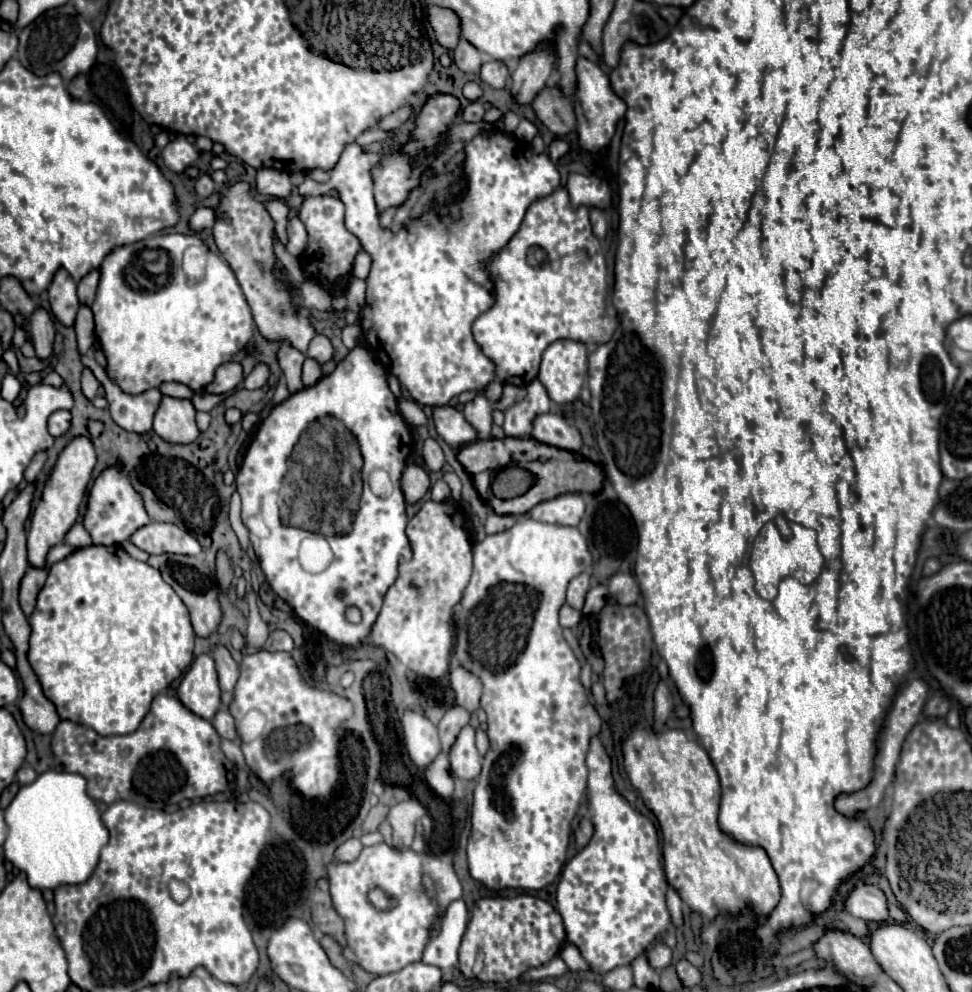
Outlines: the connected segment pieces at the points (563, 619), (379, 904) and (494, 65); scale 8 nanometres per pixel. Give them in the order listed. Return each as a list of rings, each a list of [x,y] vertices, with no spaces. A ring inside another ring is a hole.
[[[564,604],[562,608],[560,608],[560,624],[564,626],[564,628],[574,628],[578,622],[580,622],[580,610],[574,610],[572,606],[568,606],[568,604]]]
[[[372,888],[372,892],[368,892],[368,902],[376,908],[376,910],[388,910],[392,908],[392,904],[396,904],[396,898],[392,896],[384,896],[384,892],[380,892],[380,888]]]
[[[490,60],[482,66],[482,72],[480,72],[482,80],[492,86],[492,88],[504,88],[510,72],[508,72],[508,66],[504,62],[498,62],[498,60]]]

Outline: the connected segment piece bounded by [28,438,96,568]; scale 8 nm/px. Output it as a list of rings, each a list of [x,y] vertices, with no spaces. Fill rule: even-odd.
[[[74,438],[60,454],[56,468],[52,470],[44,492],[42,500],[32,512],[32,524],[28,532],[28,562],[34,568],[44,568],[48,550],[60,542],[64,542],[68,530],[74,526],[80,514],[80,502],[84,500],[88,482],[92,478],[92,470],[96,464],[96,452],[92,448],[92,442],[88,438]]]

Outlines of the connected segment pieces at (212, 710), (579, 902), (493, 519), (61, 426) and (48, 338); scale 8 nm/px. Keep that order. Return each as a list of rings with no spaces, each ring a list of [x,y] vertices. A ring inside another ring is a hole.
[[[208,654],[198,656],[178,686],[178,700],[196,716],[212,720],[220,710],[220,686],[214,660]]]
[[[592,736],[590,750],[587,752],[586,765],[590,770],[588,776],[588,804],[590,818],[594,822],[594,836],[572,860],[564,866],[558,890],[556,890],[555,908],[560,912],[566,928],[568,942],[576,944],[590,964],[590,968],[598,974],[606,974],[616,966],[630,964],[638,954],[642,954],[652,940],[666,932],[670,924],[670,912],[666,906],[666,874],[660,864],[660,848],[658,834],[646,816],[638,814],[612,786],[610,774],[610,758],[602,748],[598,736]]]
[[[490,512],[488,520],[486,520],[486,534],[506,532],[508,528],[512,528],[512,524],[516,524],[516,516],[498,516],[498,514]]]
[[[58,410],[54,414],[50,414],[48,418],[48,430],[50,434],[56,438],[56,436],[62,436],[68,428],[70,428],[70,412],[68,410]]]
[[[38,308],[32,314],[32,322],[30,322],[30,334],[32,334],[32,344],[36,350],[36,358],[42,362],[48,362],[52,358],[52,350],[54,350],[54,324],[52,318],[46,310]]]

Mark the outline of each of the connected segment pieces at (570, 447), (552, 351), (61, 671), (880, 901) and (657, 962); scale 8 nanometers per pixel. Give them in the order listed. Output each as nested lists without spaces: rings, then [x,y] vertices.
[[[542,414],[534,420],[534,430],[532,436],[538,442],[556,446],[556,448],[564,448],[568,452],[580,452],[582,448],[582,434],[578,432],[576,426],[568,424],[566,418],[562,418],[560,414]]]
[[[556,340],[544,350],[538,380],[556,404],[578,400],[586,376],[588,350],[582,342]]]
[[[122,546],[78,548],[68,558],[52,564],[50,572],[48,572],[48,580],[46,580],[44,588],[40,590],[40,594],[38,594],[36,610],[30,616],[30,626],[32,626],[32,636],[30,636],[28,662],[30,662],[32,670],[34,670],[34,674],[38,676],[46,698],[50,702],[54,702],[56,712],[60,714],[62,720],[72,720],[72,722],[78,722],[78,724],[86,724],[86,726],[94,728],[100,736],[134,732],[140,726],[140,720],[144,720],[144,716],[148,714],[148,708],[150,708],[150,702],[154,700],[154,696],[158,692],[166,690],[176,678],[180,678],[182,672],[190,666],[190,662],[194,658],[194,654],[192,654],[194,652],[194,632],[192,632],[192,622],[190,622],[186,604],[180,600],[180,596],[176,596],[174,588],[168,586],[162,580],[160,572],[156,568],[152,568],[146,562],[134,560]]]
[[[858,884],[850,892],[846,910],[856,918],[862,918],[866,922],[876,922],[876,924],[882,924],[890,918],[886,894],[878,886],[870,886],[870,884]]]
[[[654,942],[646,950],[646,956],[648,956],[650,966],[656,968],[656,970],[662,970],[662,968],[670,966],[670,962],[672,962],[672,950],[664,942]]]

